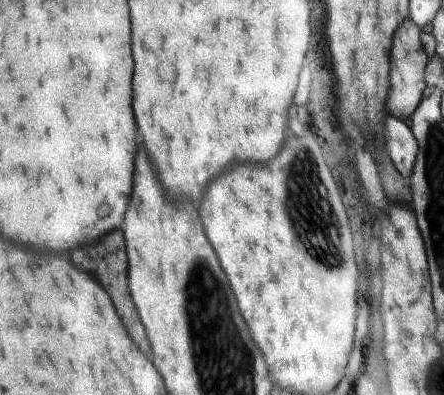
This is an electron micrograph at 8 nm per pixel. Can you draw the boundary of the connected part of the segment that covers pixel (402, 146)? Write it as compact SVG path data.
M390 115L385 121L386 148L403 177L411 181L421 153L419 139L405 121Z

